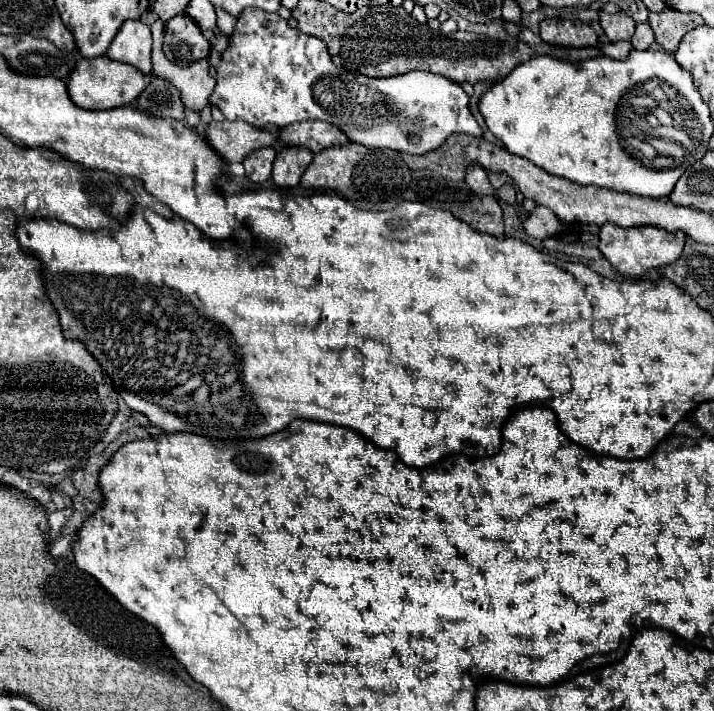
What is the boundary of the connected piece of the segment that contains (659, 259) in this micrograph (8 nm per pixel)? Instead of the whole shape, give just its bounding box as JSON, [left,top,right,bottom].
[599,223,687,277]

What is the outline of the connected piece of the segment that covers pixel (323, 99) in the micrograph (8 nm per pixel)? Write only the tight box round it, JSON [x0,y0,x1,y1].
[209,9,483,155]

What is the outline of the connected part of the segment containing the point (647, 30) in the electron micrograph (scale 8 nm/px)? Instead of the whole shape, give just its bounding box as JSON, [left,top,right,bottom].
[631,23,655,49]

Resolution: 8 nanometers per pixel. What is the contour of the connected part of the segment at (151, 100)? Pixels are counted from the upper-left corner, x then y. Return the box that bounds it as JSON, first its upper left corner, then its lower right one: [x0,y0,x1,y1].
[135,77,185,121]

